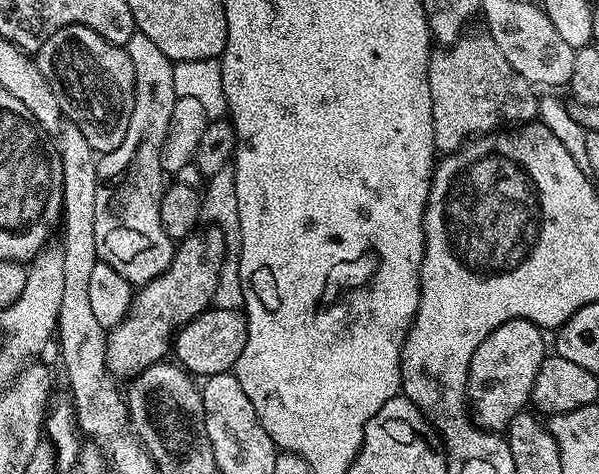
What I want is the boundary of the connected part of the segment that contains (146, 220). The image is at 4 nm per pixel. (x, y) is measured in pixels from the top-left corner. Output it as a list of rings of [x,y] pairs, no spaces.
[[[136,31],[128,39],[128,43],[124,48],[128,59],[132,59],[134,106],[132,107],[132,119],[128,119],[128,131],[124,134],[124,140],[121,141],[120,147],[116,147],[111,153],[103,153],[98,157],[98,178],[96,179],[96,251],[98,252],[98,260],[101,264],[112,267],[112,271],[120,274],[131,287],[141,287],[152,279],[156,279],[174,261],[176,241],[169,237],[160,219],[160,203],[164,190],[164,182],[162,183],[164,174],[162,172],[162,164],[160,163],[160,155],[164,147],[164,135],[168,135],[168,123],[172,120],[172,107],[176,107],[178,96],[176,95],[176,83],[172,83],[172,71],[174,70],[175,62],[170,61],[168,55],[164,55],[164,51],[160,51],[160,47],[156,47],[156,43],[152,43],[152,39],[148,39],[148,35]]]

